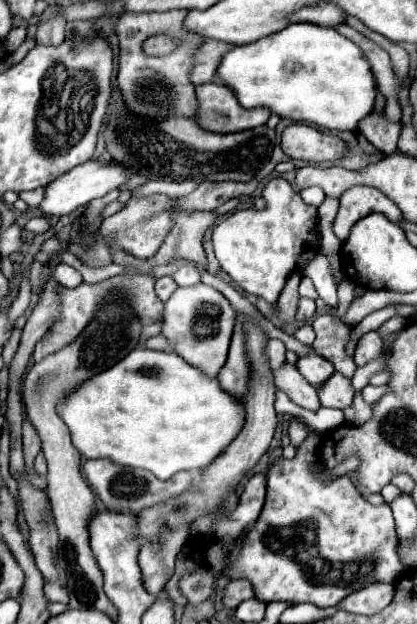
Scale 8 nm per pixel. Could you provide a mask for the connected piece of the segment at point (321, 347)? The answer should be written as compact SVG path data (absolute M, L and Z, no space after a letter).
M338 310L334 314L318 316L312 322L312 328L316 332L316 340L314 340L312 348L322 358L332 362L336 372L344 374L346 378L352 378L354 370L356 370L356 364L344 352L344 346L346 346L346 342L350 338L350 328L340 322L340 316L342 316L342 310Z

